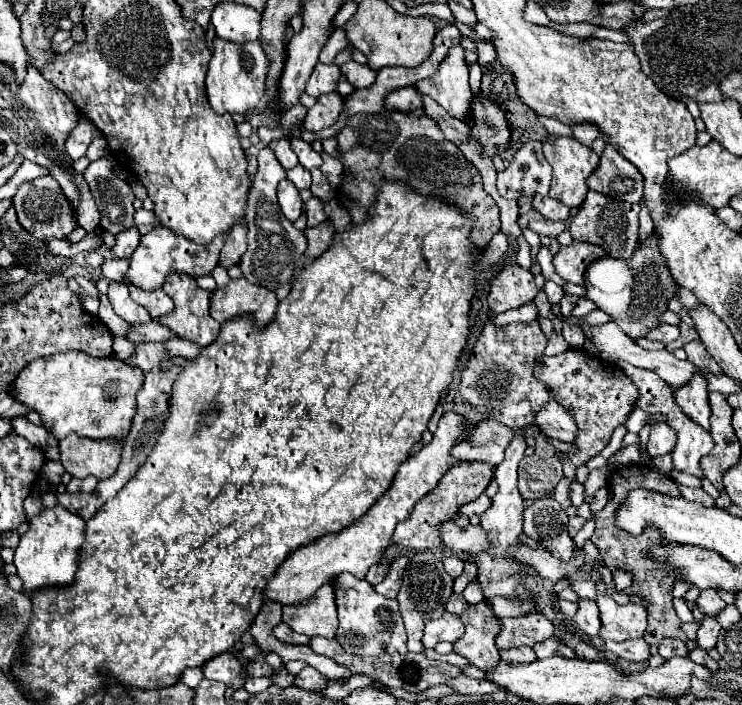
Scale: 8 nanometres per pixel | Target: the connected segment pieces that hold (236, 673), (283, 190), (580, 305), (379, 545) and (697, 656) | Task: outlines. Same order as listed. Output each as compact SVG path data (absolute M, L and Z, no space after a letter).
M221 653L213 659L209 659L209 663L203 665L203 675L205 679L213 679L213 681L221 681L229 687L243 689L245 685L245 675L243 675L243 665L239 663L239 659L233 653Z
M283 179L283 181L279 183L277 201L279 201L279 207L281 207L283 215L285 215L289 221L295 221L295 219L301 215L303 201L301 201L301 195L299 195L297 187L293 187L293 183L289 183L289 179Z
M579 299L577 301L577 305L575 305L575 309L571 311L571 317L575 317L575 319L581 319L581 317L585 317L589 311L593 311L595 309L595 305L593 303L589 303L587 299Z
M447 411L439 419L439 427L433 433L433 441L425 445L419 453L411 455L399 467L389 491L367 511L367 515L363 515L355 525L345 527L339 533L329 533L325 537L319 537L315 543L299 547L295 553L291 553L277 569L277 573L269 579L263 597L269 601L279 601L281 605L299 605L309 601L323 583L327 583L329 579L333 579L343 571L349 571L351 575L363 579L369 567L383 557L383 549L391 545L391 537L397 523L407 519L415 503L437 487L439 479L449 471L449 467L455 467L459 463L459 459L451 455L451 449L467 437L469 429L471 425L463 415Z
M695 647L693 651L689 651L689 659L695 661L695 663L699 663L699 665L705 665L709 669L717 669L719 667L719 663L715 659L711 659L705 649L699 649L699 647Z

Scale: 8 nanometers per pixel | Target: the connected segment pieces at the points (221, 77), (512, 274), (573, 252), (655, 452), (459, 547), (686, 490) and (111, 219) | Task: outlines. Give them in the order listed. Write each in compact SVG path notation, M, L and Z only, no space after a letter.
M225 39L213 41L213 57L207 71L207 99L217 113L239 113L245 115L253 111L263 97L265 83L265 67L267 59L259 41L253 43L229 43Z
M505 265L499 275L491 281L487 301L493 313L503 313L531 303L535 295L537 285L533 281L533 273L519 265Z
M573 241L571 245L559 249L559 253L553 259L553 265L565 281L583 285L585 269L595 259L601 259L601 257L607 257L607 251L603 247L583 243L583 241Z
M663 421L653 423L651 435L649 435L649 441L647 441L649 455L651 457L659 457L659 455L665 455L665 453L673 451L675 439L677 439L677 431L673 431L673 427L669 427Z
M449 523L449 527L441 527L441 535L443 535L443 545L449 547L455 555L481 551L487 547L487 537L483 529L475 525L459 529L455 523Z
M681 485L681 495L687 501L697 501L701 505L715 505L715 499L711 495L707 495L703 489L693 489L693 487L683 487Z
M101 157L91 161L83 177L91 187L97 209L101 213L101 227L113 235L133 227L133 191L129 183L117 179L111 173L115 161L111 157Z

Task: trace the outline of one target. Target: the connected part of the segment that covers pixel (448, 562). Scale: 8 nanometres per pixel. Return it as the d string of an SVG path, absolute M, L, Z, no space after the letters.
M447 557L447 559L443 559L443 567L445 567L445 571L447 571L453 579L463 573L463 565L465 565L465 563L463 563L459 557Z

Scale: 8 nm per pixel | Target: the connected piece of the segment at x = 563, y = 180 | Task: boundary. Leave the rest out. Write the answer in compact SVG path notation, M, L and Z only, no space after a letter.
M549 133L547 139L543 141L543 155L549 161L549 165L553 167L553 179L551 179L549 195L555 199L561 199L569 207L579 207L585 199L585 193L587 193L585 181L599 163L597 153L591 147L579 143L575 137L561 137L561 135Z

